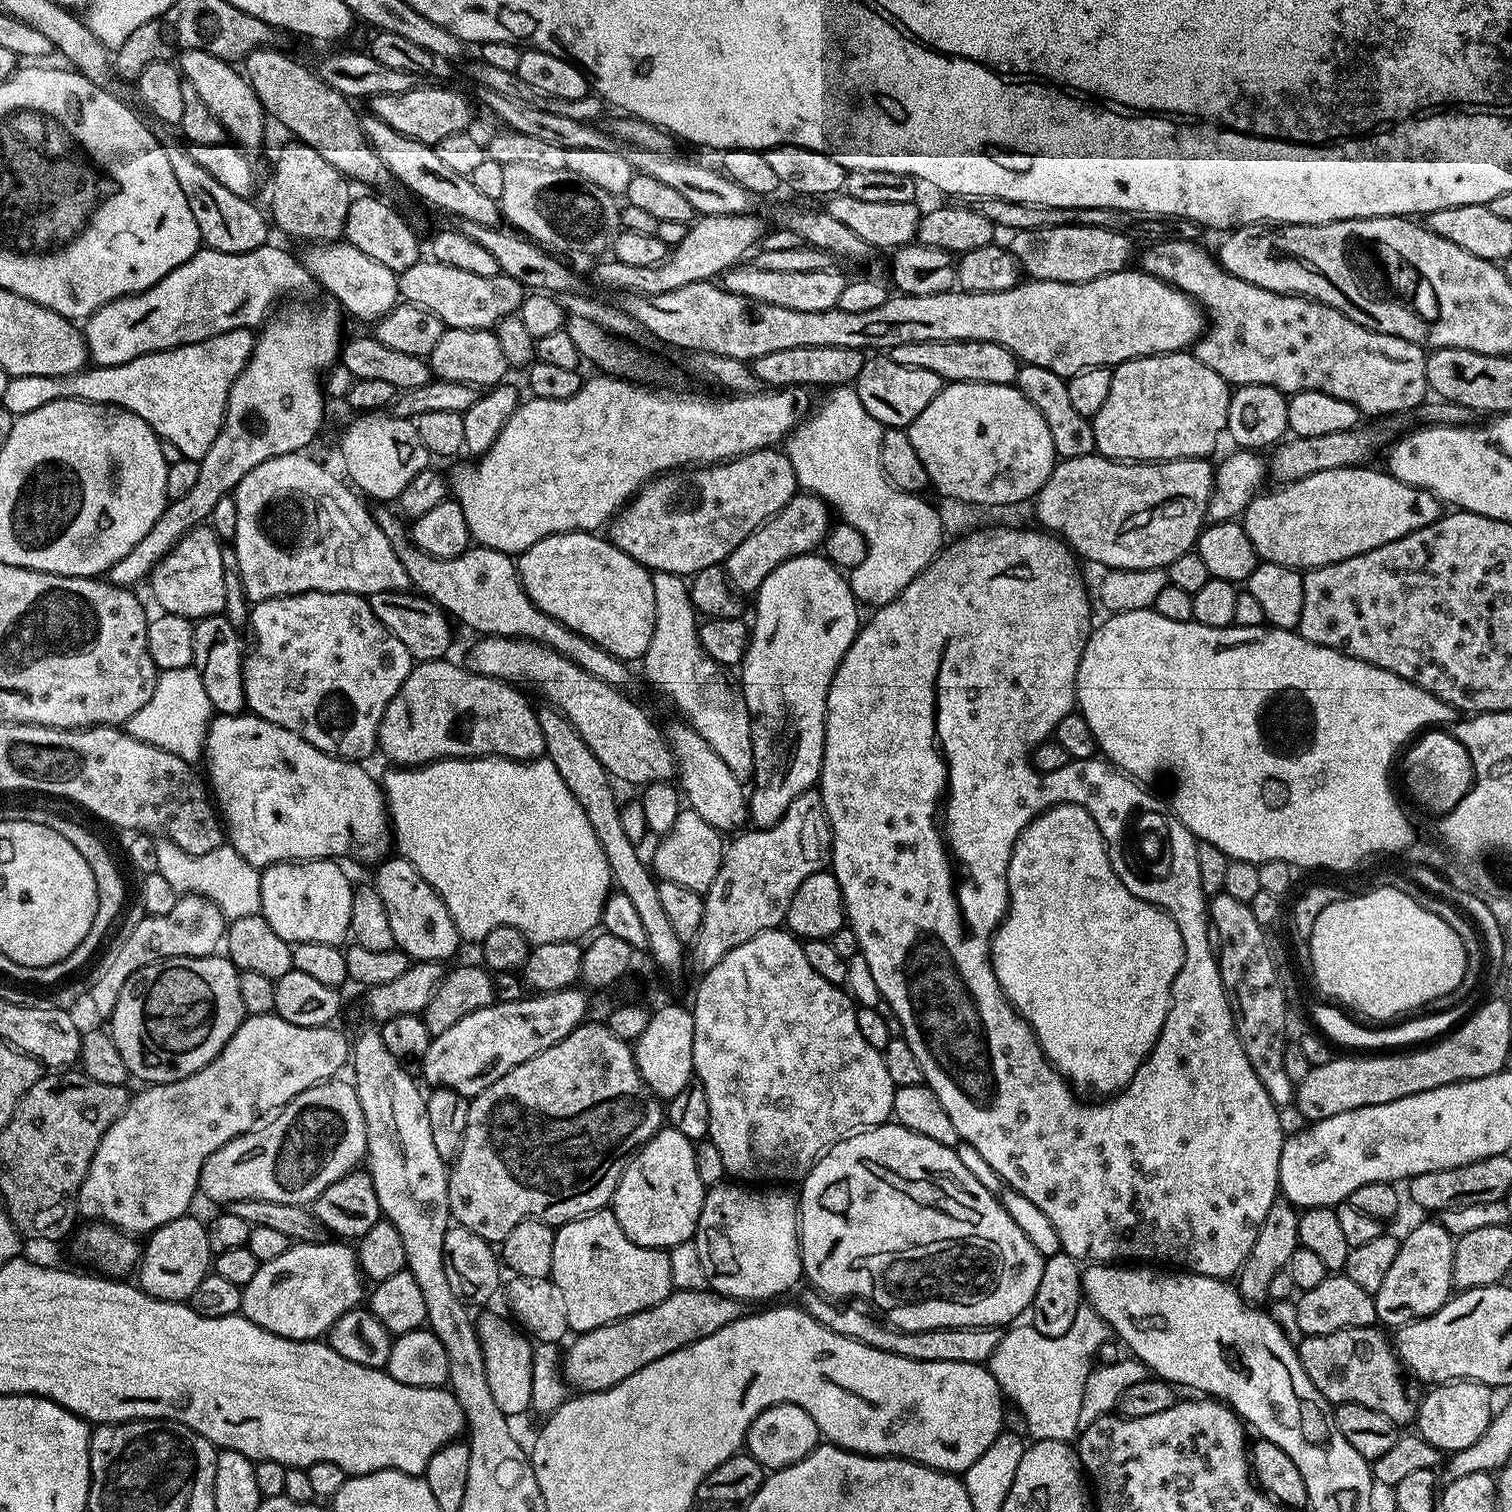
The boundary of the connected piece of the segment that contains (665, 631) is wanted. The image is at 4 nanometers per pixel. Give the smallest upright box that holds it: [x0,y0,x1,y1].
[642,572,754,782]

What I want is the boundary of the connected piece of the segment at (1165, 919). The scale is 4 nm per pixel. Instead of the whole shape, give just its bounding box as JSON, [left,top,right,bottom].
[990,804,1184,1098]

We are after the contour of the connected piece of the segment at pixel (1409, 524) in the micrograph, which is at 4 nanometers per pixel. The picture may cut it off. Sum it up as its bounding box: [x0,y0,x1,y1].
[1242,466,1442,570]

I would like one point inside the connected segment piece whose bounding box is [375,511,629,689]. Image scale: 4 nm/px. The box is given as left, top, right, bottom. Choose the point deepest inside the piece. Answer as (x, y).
(481, 587)

